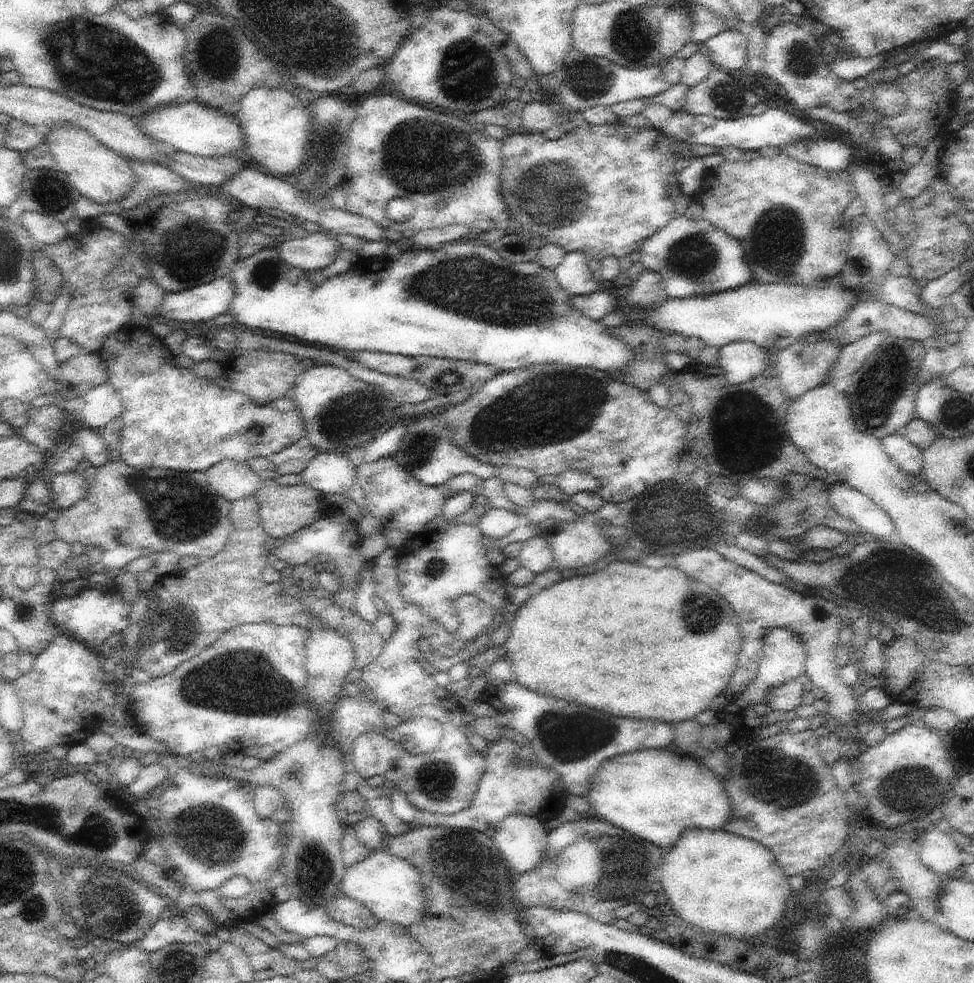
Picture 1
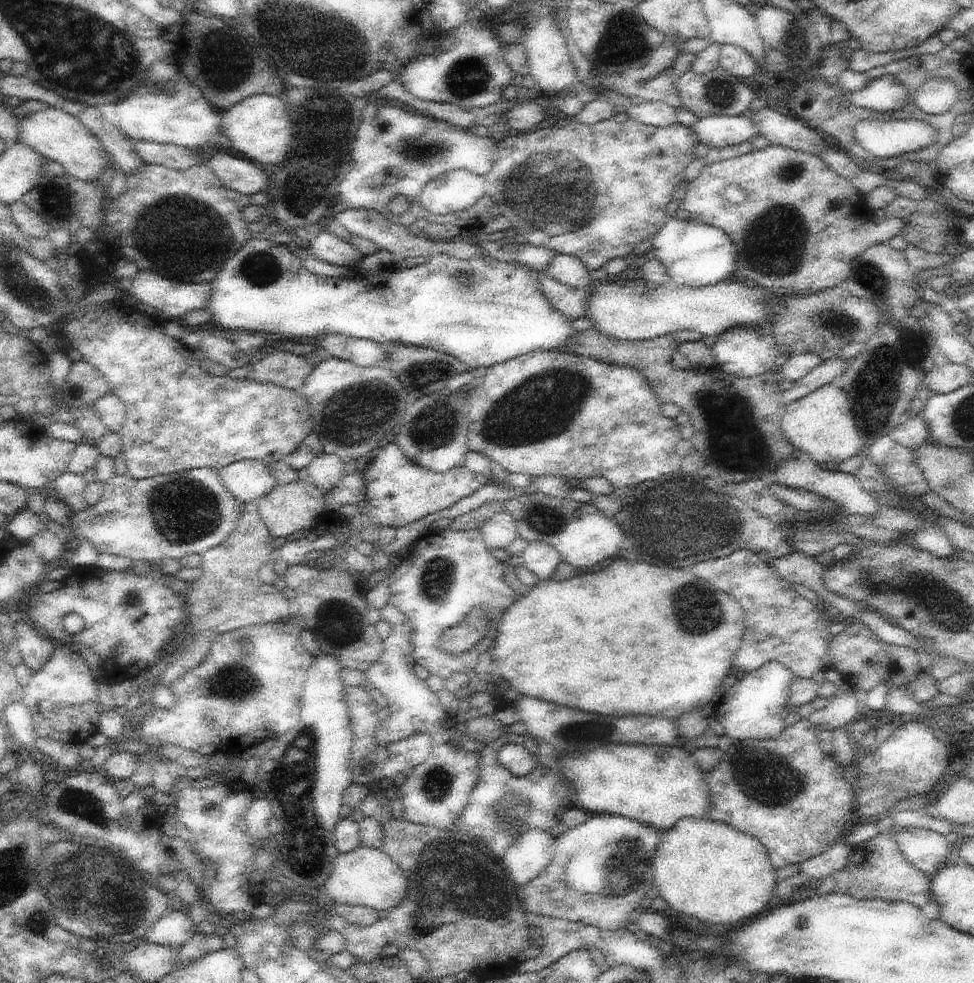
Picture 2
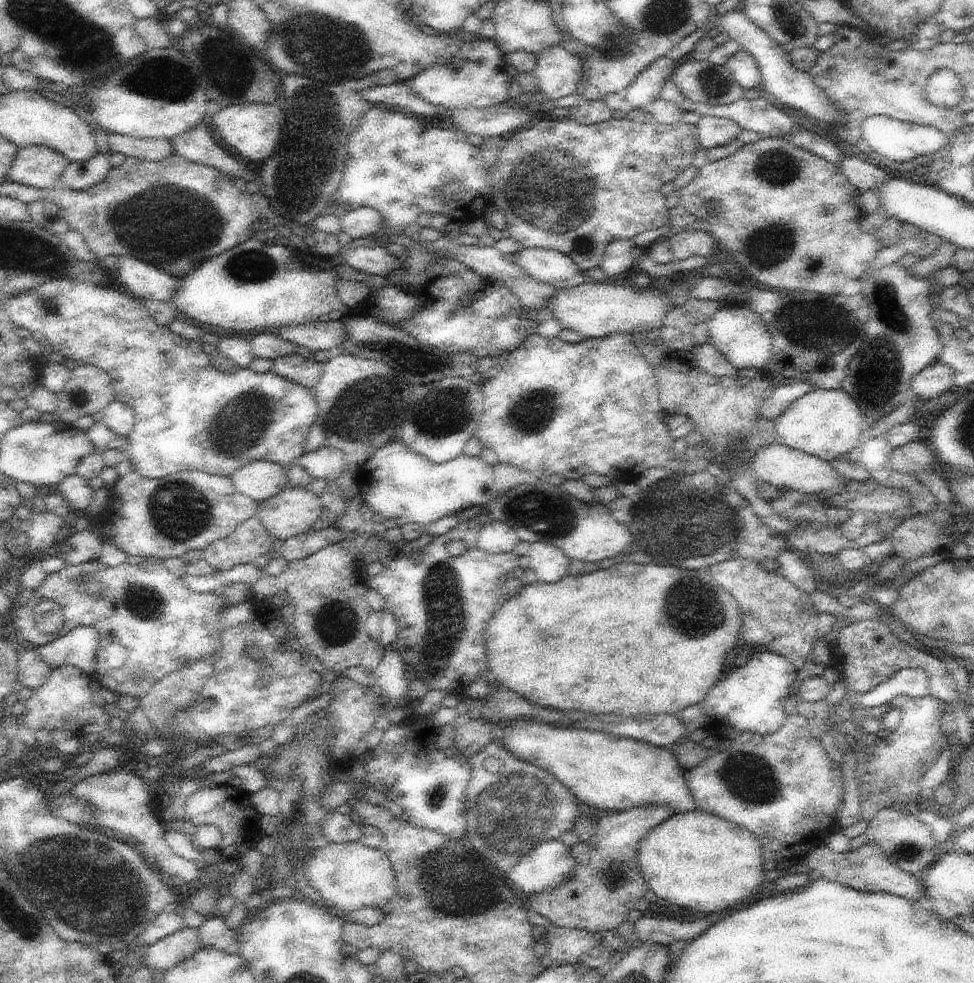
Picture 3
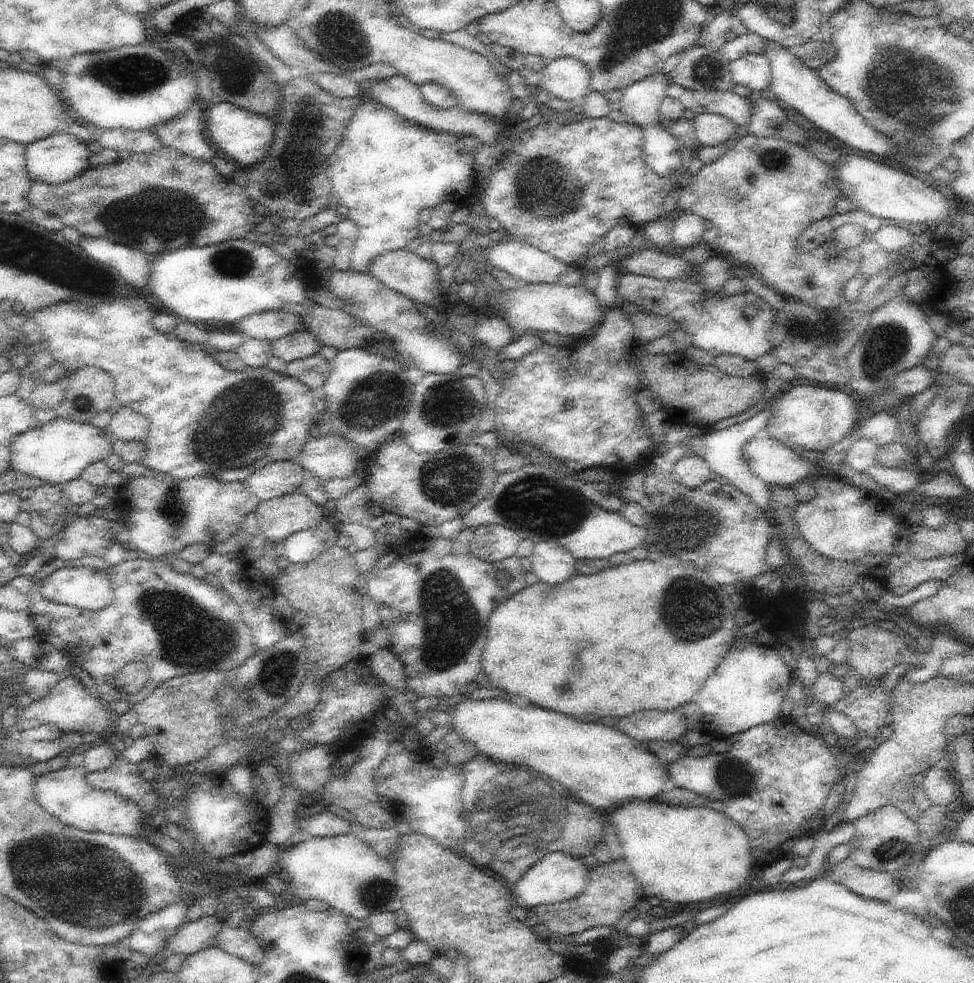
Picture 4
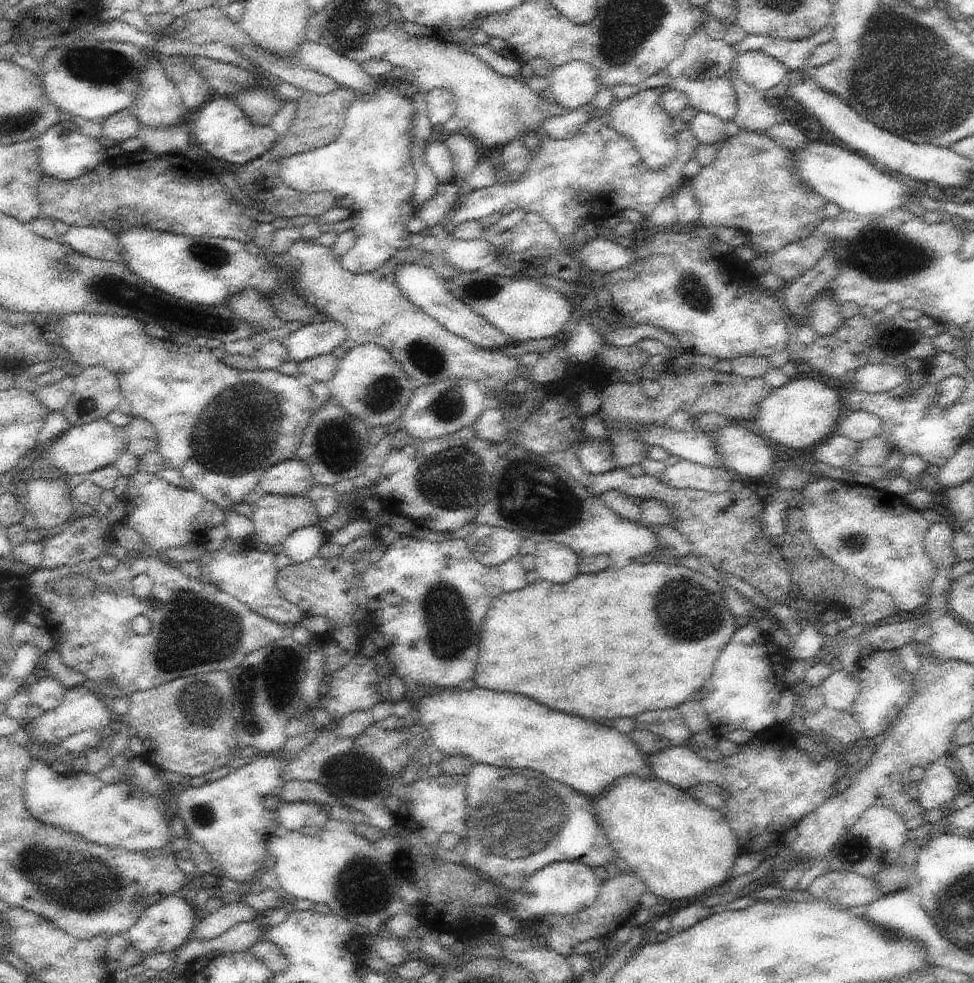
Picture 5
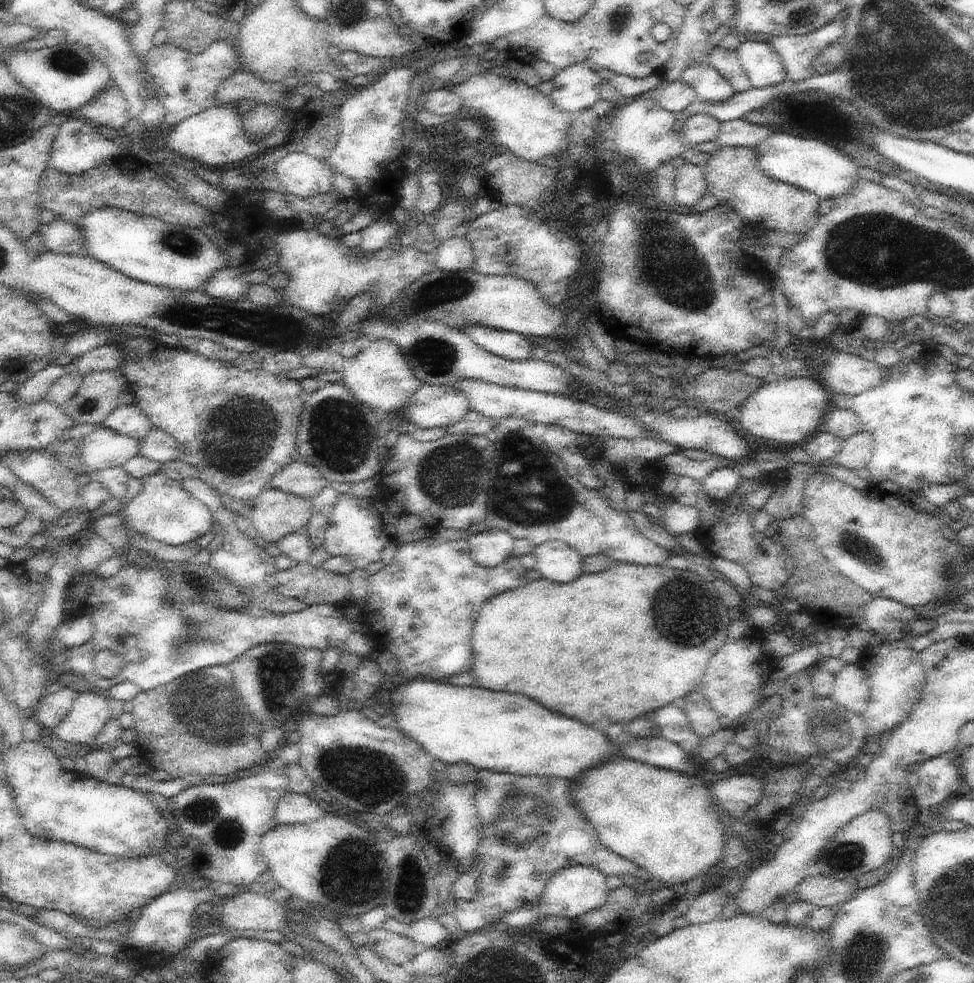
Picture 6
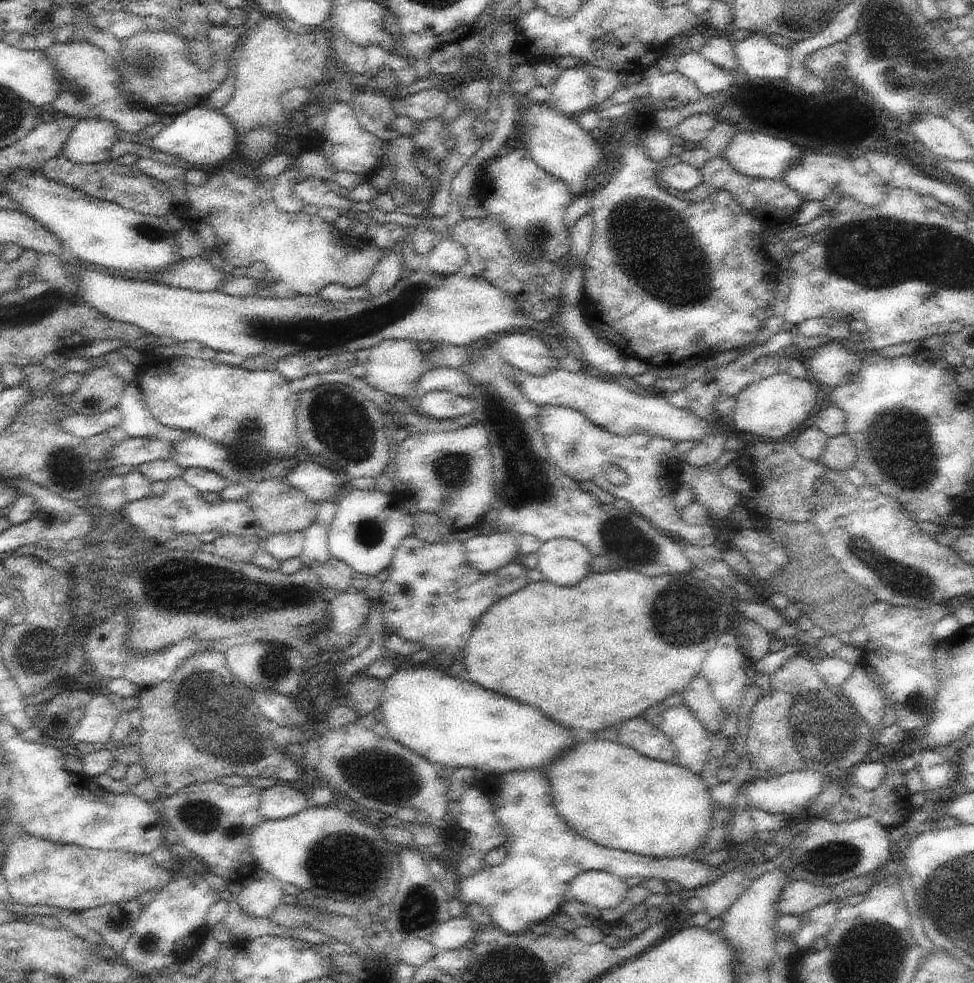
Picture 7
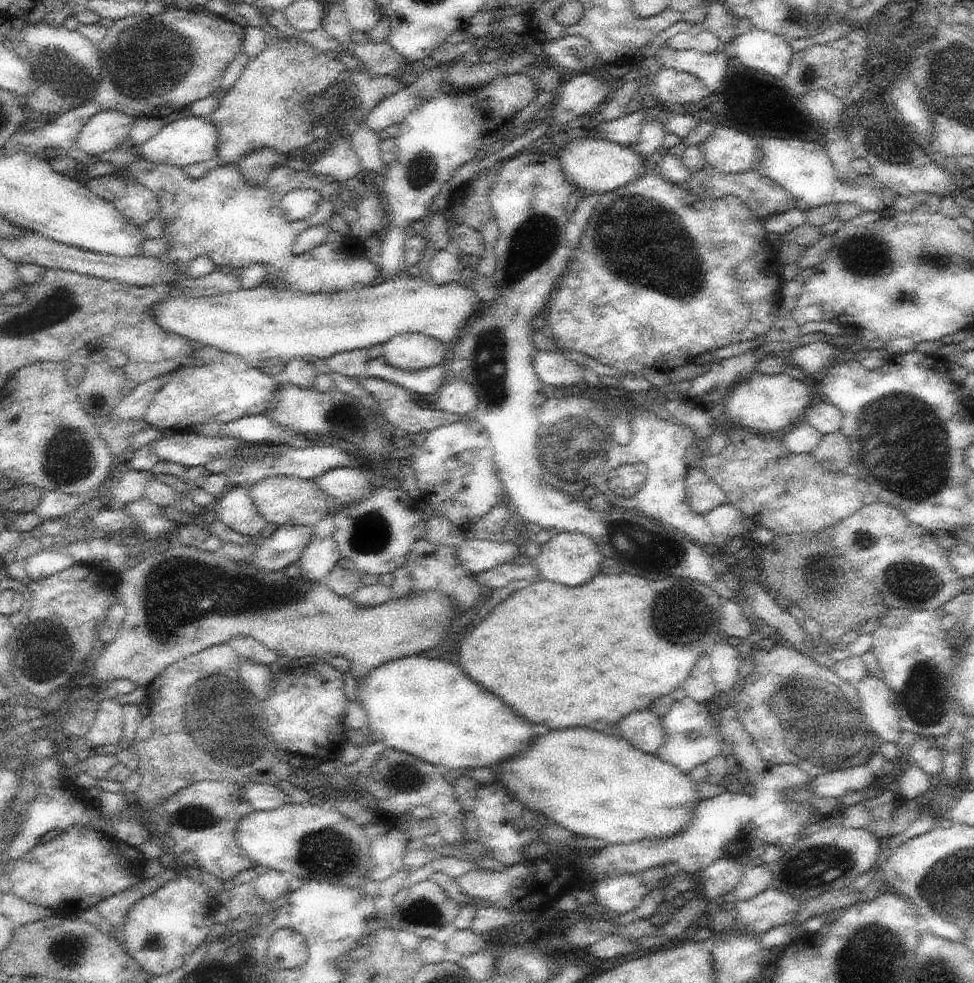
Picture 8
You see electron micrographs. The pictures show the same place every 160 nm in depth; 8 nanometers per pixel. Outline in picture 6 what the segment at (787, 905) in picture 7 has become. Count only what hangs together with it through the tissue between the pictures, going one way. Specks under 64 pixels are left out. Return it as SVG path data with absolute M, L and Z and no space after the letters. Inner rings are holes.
M812 872L794 892L794 898L812 903L819 907L831 908L834 904L842 905L857 894L853 881L833 879L823 874Z

